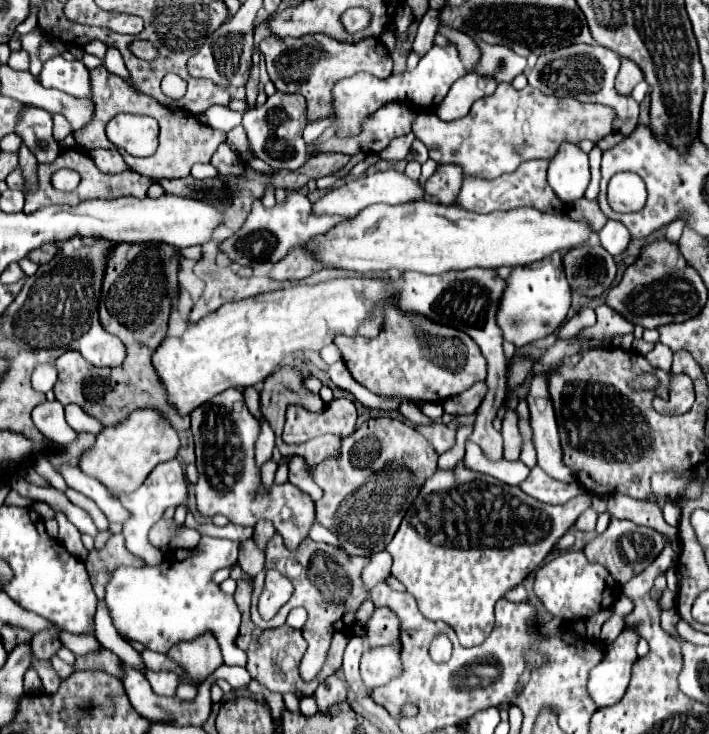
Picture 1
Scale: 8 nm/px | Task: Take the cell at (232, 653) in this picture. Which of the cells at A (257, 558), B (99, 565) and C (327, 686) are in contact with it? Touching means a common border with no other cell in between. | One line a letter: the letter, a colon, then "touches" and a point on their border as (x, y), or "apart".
A: touches (238, 553)
B: touches (112, 574)
C: apart

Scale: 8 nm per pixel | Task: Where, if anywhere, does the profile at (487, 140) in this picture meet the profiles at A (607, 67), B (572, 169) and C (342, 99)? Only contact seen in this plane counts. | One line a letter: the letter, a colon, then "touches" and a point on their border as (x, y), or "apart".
A: touches (578, 100)
B: touches (560, 144)
C: touches (426, 110)

